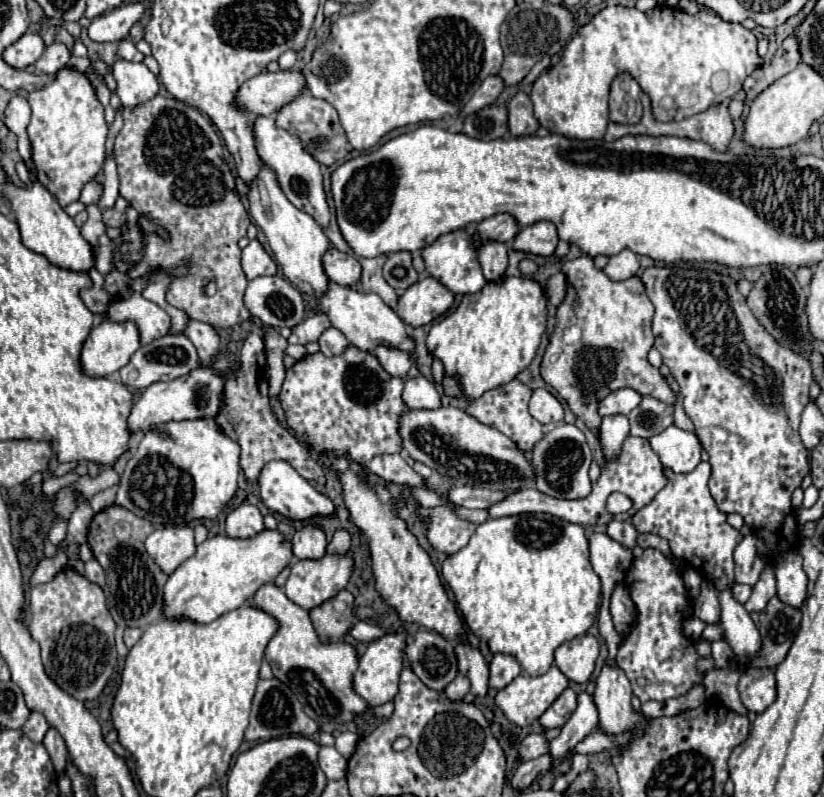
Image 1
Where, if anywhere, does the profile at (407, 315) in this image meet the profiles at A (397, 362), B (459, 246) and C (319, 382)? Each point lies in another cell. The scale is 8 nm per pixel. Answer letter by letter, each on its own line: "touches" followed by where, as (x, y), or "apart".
A: apart
B: touches (441, 283)
C: apart

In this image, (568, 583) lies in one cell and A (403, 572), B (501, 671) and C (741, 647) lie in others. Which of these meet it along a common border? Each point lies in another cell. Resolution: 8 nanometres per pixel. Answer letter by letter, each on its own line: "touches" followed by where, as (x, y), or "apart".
A: touches (458, 612)
B: touches (513, 656)
C: apart

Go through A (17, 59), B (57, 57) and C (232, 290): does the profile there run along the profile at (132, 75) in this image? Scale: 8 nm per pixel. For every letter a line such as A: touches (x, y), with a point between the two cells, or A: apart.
A: apart
B: apart
C: touches (140, 103)

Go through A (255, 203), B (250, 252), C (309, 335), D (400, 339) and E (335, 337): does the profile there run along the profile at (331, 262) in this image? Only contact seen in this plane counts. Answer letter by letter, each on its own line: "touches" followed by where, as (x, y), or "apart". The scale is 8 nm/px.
A: touches (323, 265)
B: apart
C: apart
D: touches (339, 284)
E: apart

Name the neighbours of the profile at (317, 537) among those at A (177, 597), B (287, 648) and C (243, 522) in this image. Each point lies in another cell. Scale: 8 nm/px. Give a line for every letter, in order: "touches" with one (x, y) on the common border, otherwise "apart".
A: touches (292, 550)
B: apart
C: apart

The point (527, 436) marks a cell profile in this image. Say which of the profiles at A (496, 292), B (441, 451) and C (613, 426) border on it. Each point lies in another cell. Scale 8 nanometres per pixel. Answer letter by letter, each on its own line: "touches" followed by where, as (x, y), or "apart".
A: touches (492, 388)
B: touches (496, 429)
C: apart

